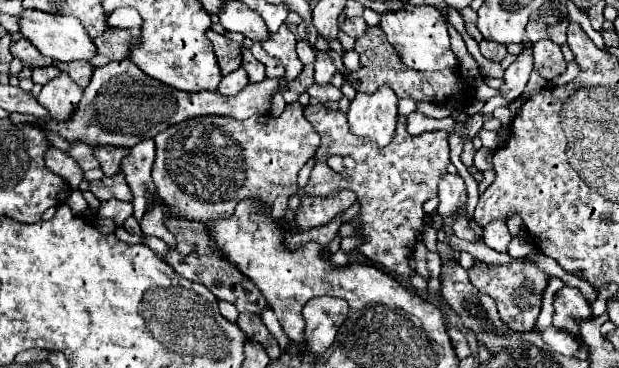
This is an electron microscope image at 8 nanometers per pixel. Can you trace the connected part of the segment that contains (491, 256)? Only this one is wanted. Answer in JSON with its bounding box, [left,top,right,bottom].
[449,234,513,264]

